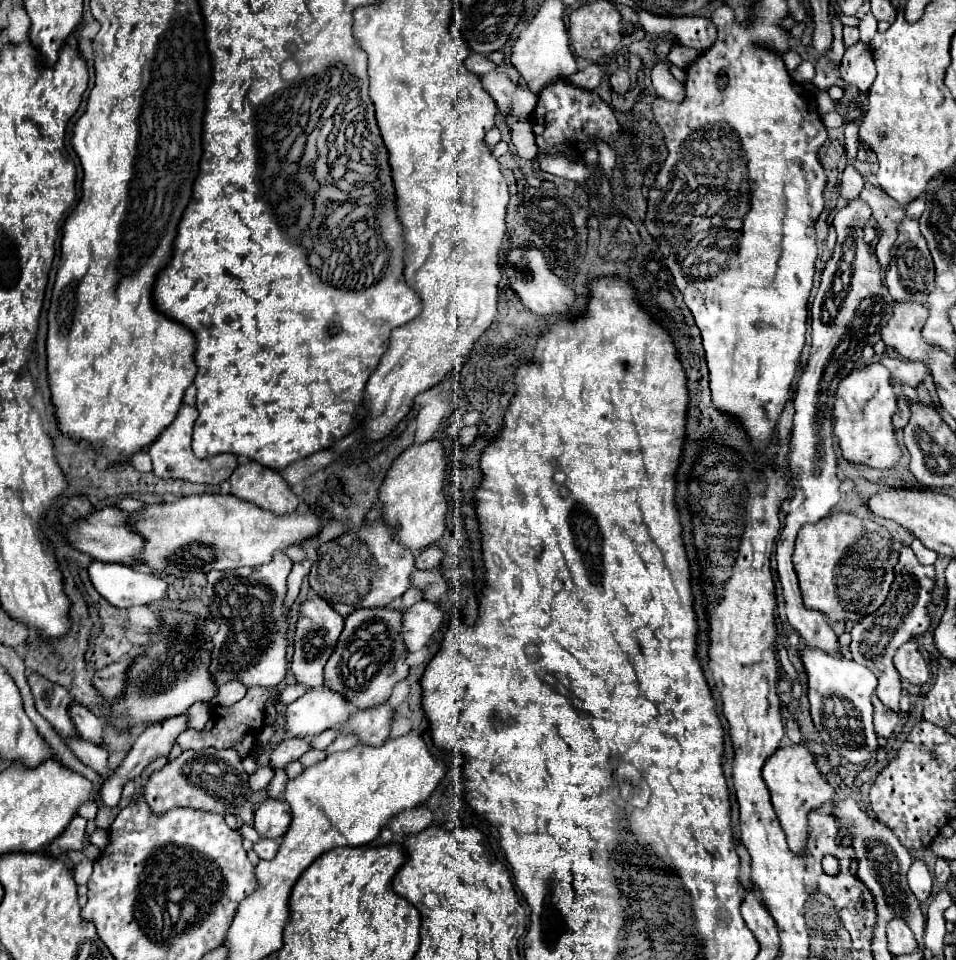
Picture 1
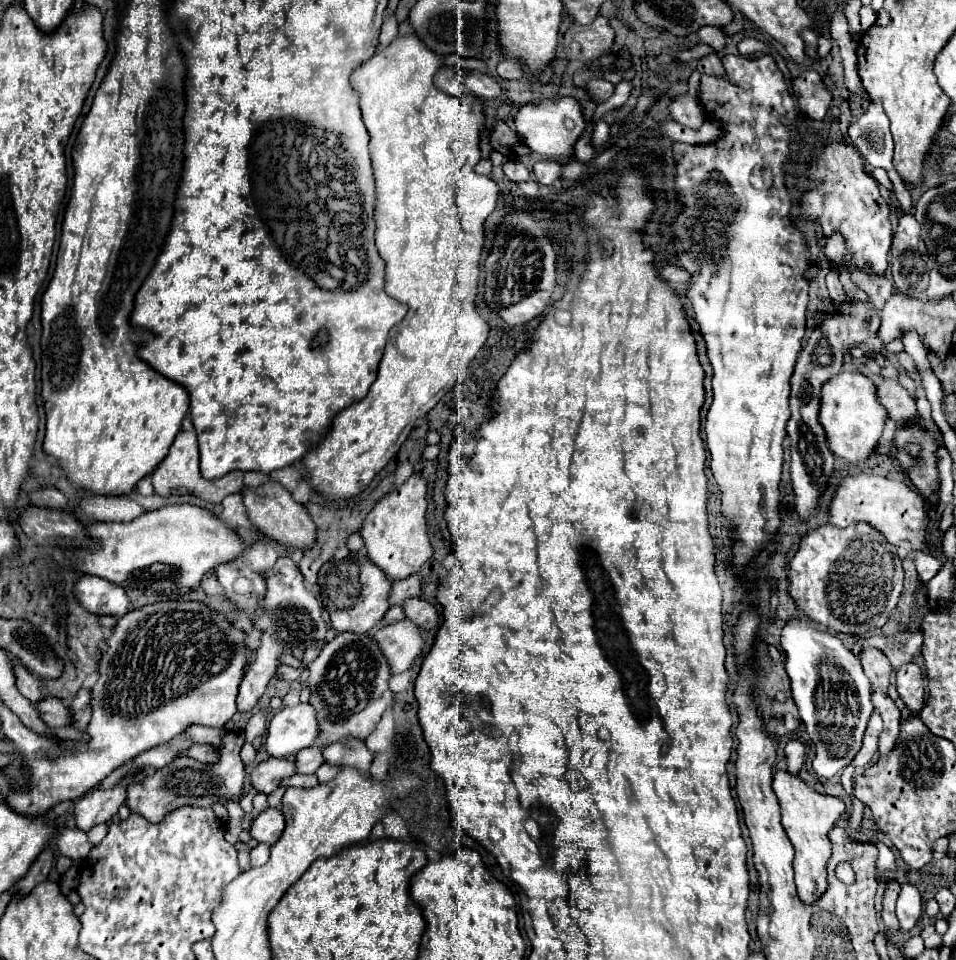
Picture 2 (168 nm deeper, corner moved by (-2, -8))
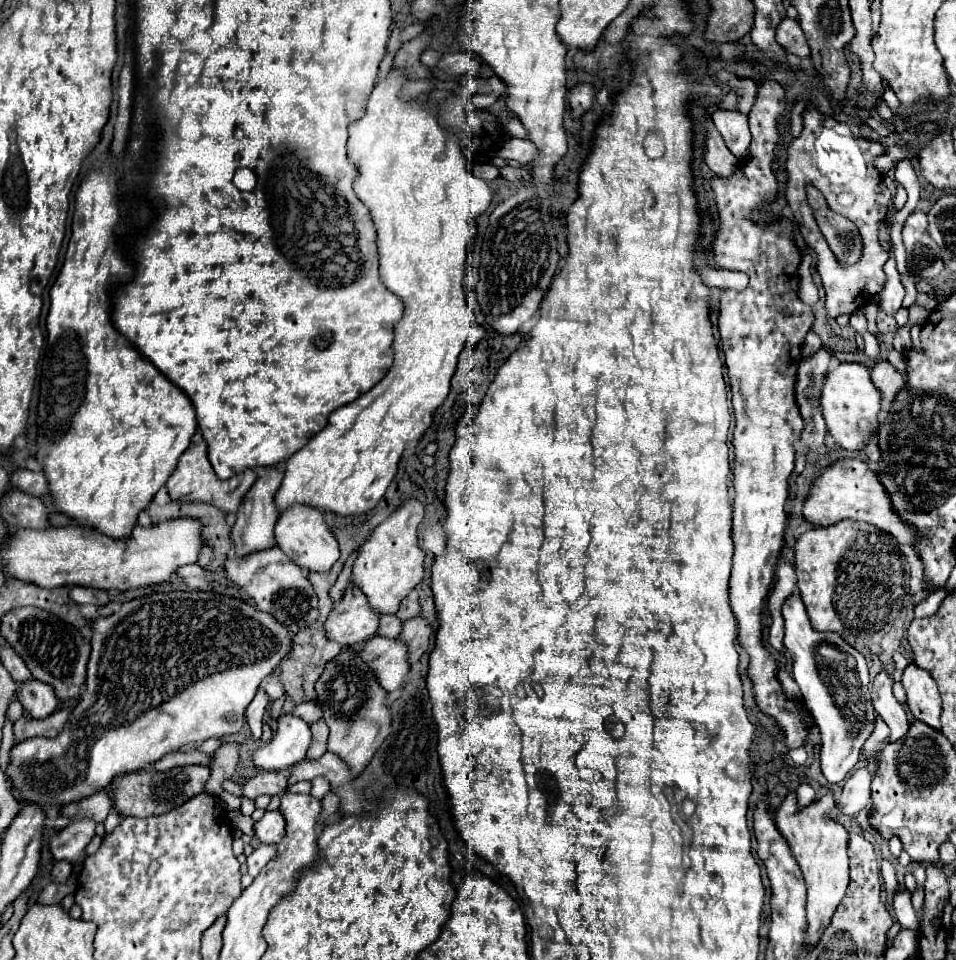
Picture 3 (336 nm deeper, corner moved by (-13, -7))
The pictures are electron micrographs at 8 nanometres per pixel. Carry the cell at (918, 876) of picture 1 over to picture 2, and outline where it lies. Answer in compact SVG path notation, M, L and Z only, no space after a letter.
M903 884L899 892L899 900L897 900L897 918L901 922L901 930L903 932L911 930L921 918L923 910L925 910L925 900L921 892L917 890L917 886Z

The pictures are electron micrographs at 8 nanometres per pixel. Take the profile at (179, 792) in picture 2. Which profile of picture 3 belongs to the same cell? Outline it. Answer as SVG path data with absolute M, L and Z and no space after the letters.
M188 765L188 767L176 767L164 773L146 769L146 771L134 771L134 775L122 775L122 779L114 779L110 783L110 799L112 807L122 817L150 817L150 815L162 815L170 811L172 807L182 805L186 799L204 793L204 785L210 777L208 767L202 765Z

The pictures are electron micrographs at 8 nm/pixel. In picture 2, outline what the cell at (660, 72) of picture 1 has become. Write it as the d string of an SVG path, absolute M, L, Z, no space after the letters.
M689 94L673 98L669 104L669 112L675 122L689 126L689 128L699 128L705 122L705 116L703 116L703 110L701 110L697 98L693 98Z

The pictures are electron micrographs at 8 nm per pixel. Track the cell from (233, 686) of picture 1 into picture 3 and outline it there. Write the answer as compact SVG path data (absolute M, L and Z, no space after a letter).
M260 689L256 693L256 699L248 705L246 719L248 719L248 725L252 729L252 737L254 739L260 739L260 735L262 735L262 717L264 717L264 711L266 711L268 703L270 703L268 695L264 693L264 689Z

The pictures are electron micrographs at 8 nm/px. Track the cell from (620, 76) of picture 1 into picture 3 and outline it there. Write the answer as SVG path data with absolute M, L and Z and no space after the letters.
M586 83L572 87L568 93L568 105L570 105L572 117L580 117L584 111L588 111L588 107L594 101L594 95L596 95L596 89Z

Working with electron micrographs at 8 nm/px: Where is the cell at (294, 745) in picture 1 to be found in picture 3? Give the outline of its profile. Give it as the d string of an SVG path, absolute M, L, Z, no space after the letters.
M260 771L254 779L246 781L242 785L242 797L254 801L258 795L268 793L268 795L282 795L286 791L286 771Z

